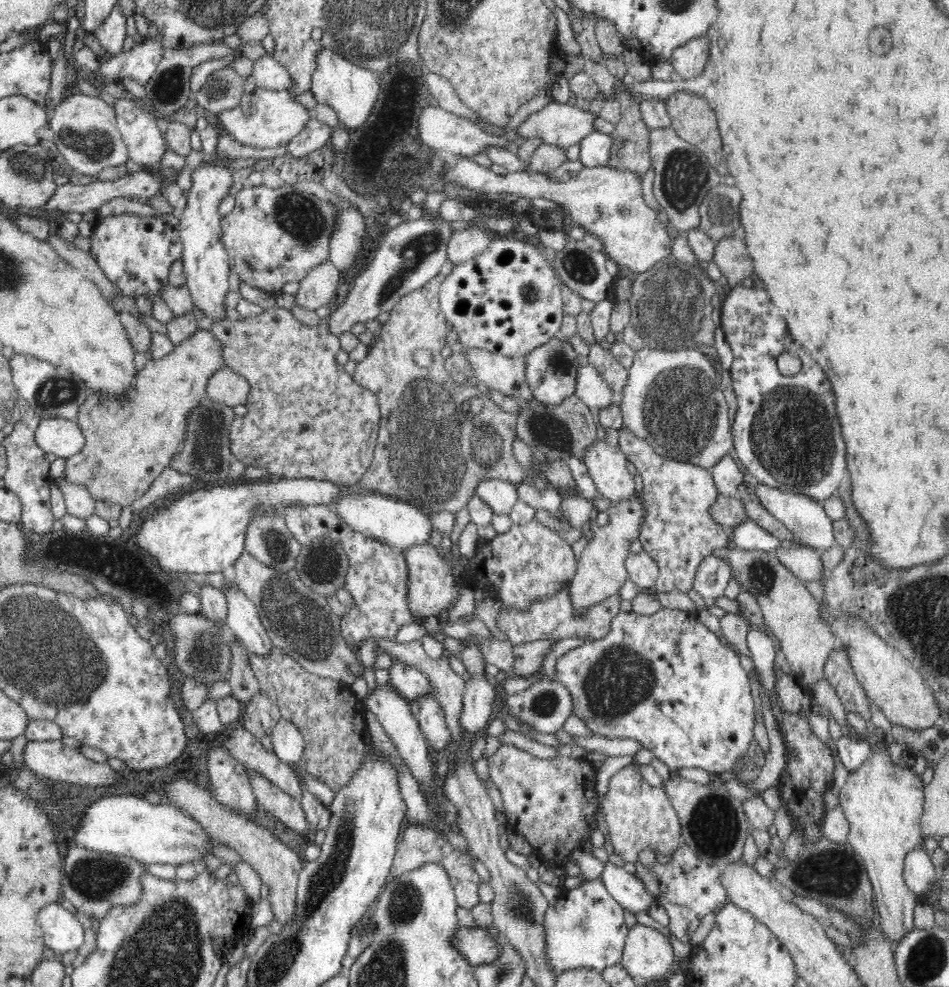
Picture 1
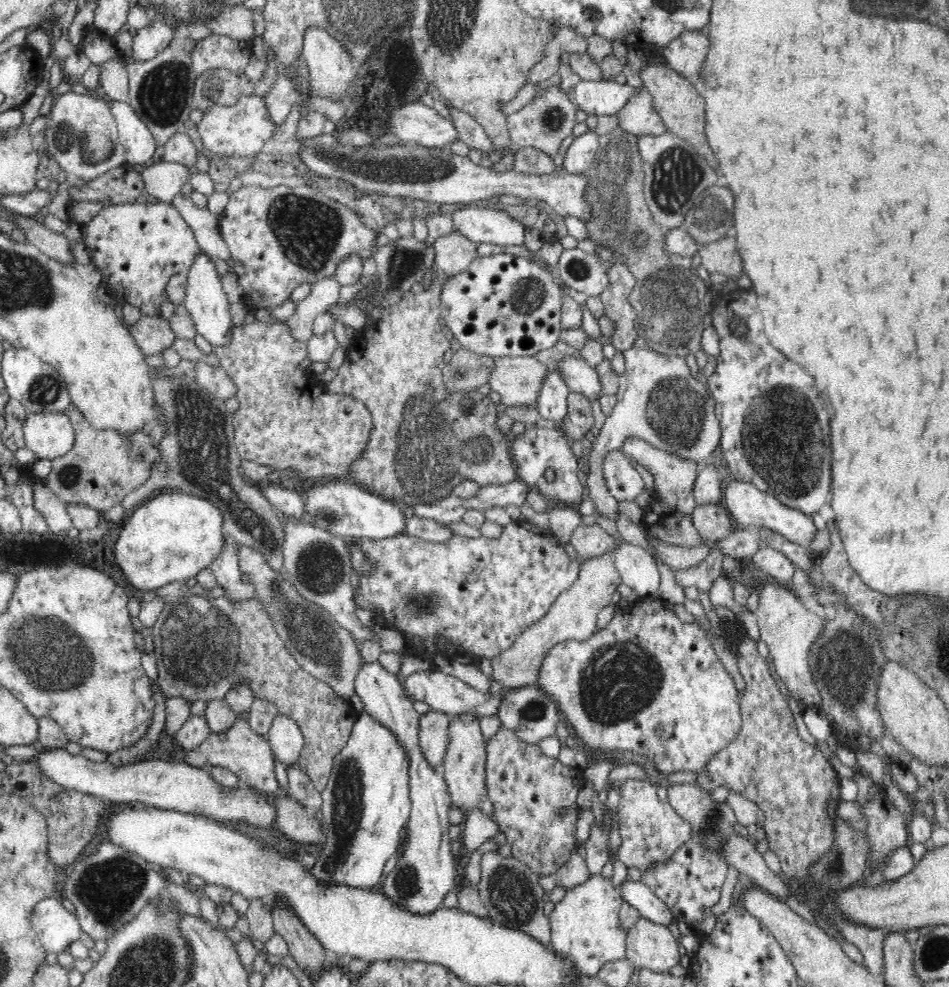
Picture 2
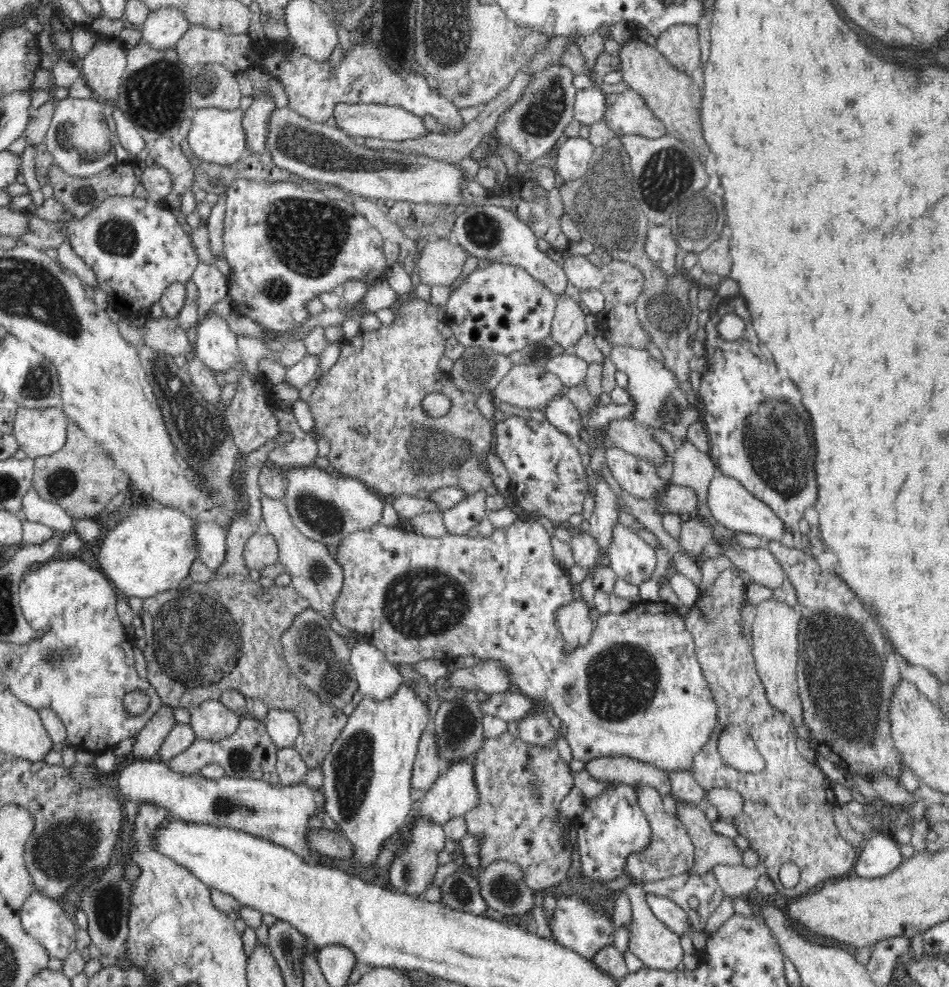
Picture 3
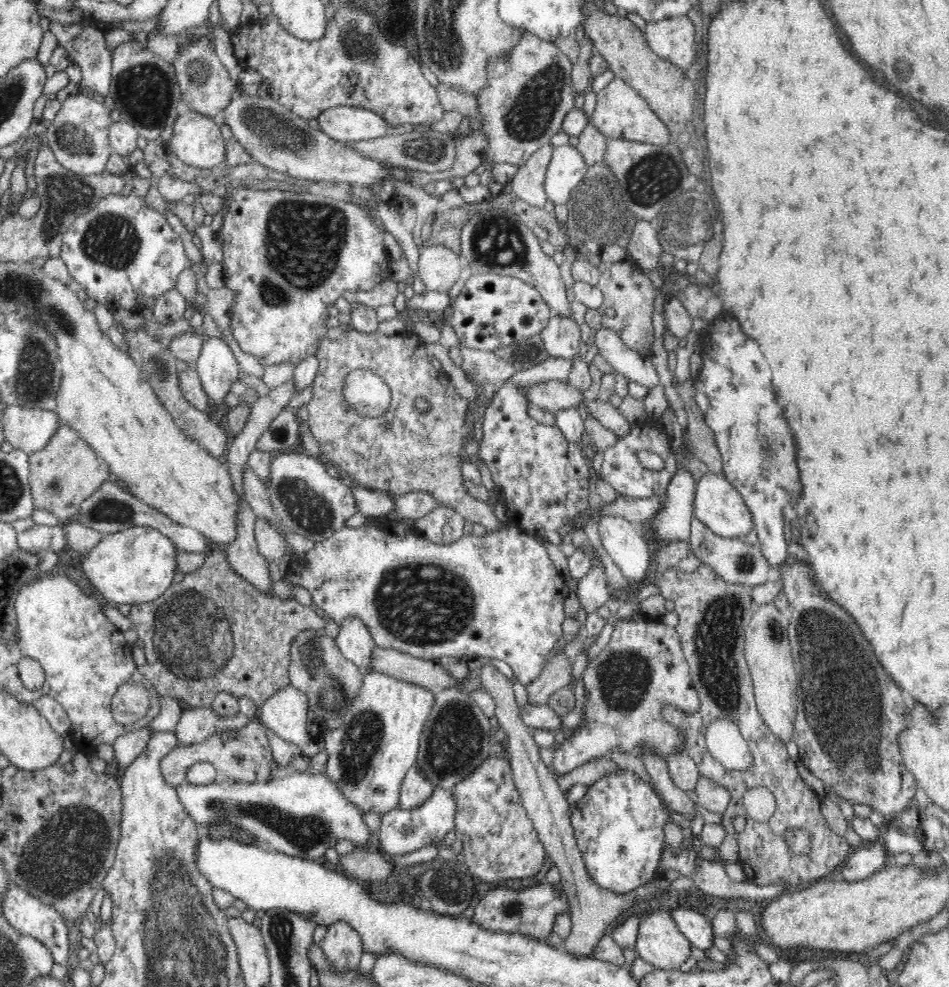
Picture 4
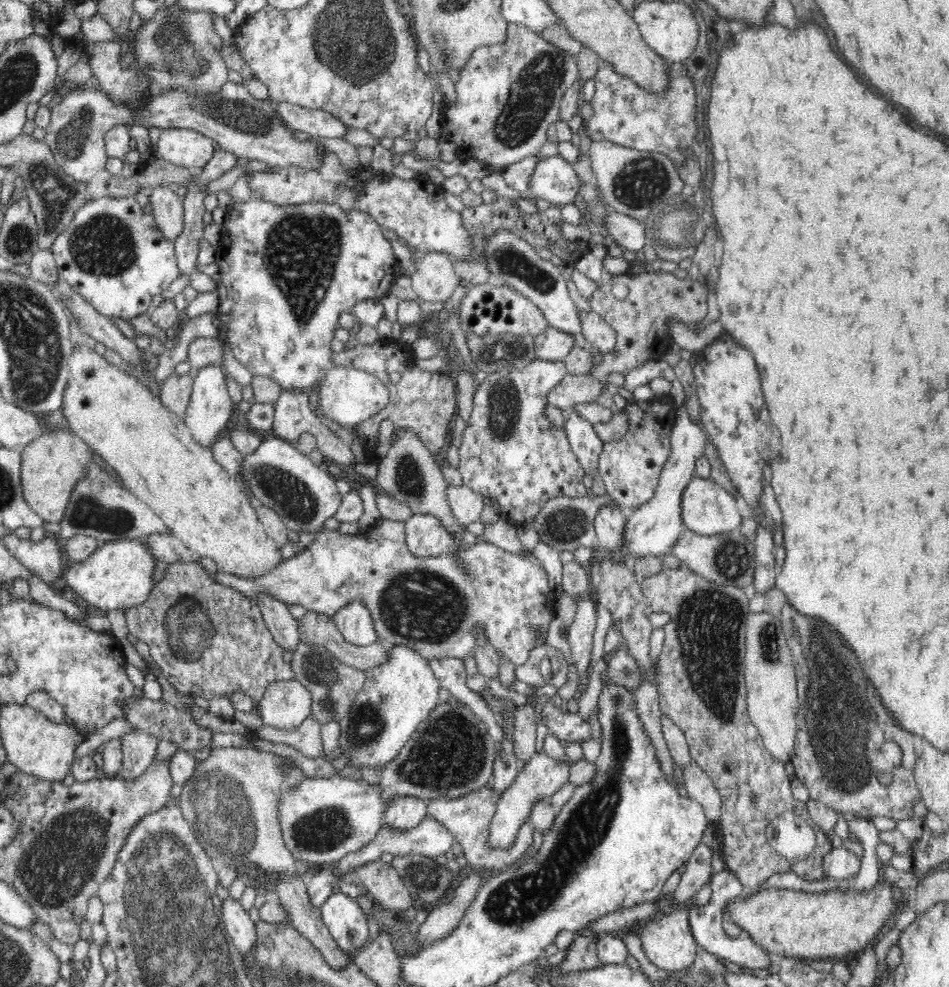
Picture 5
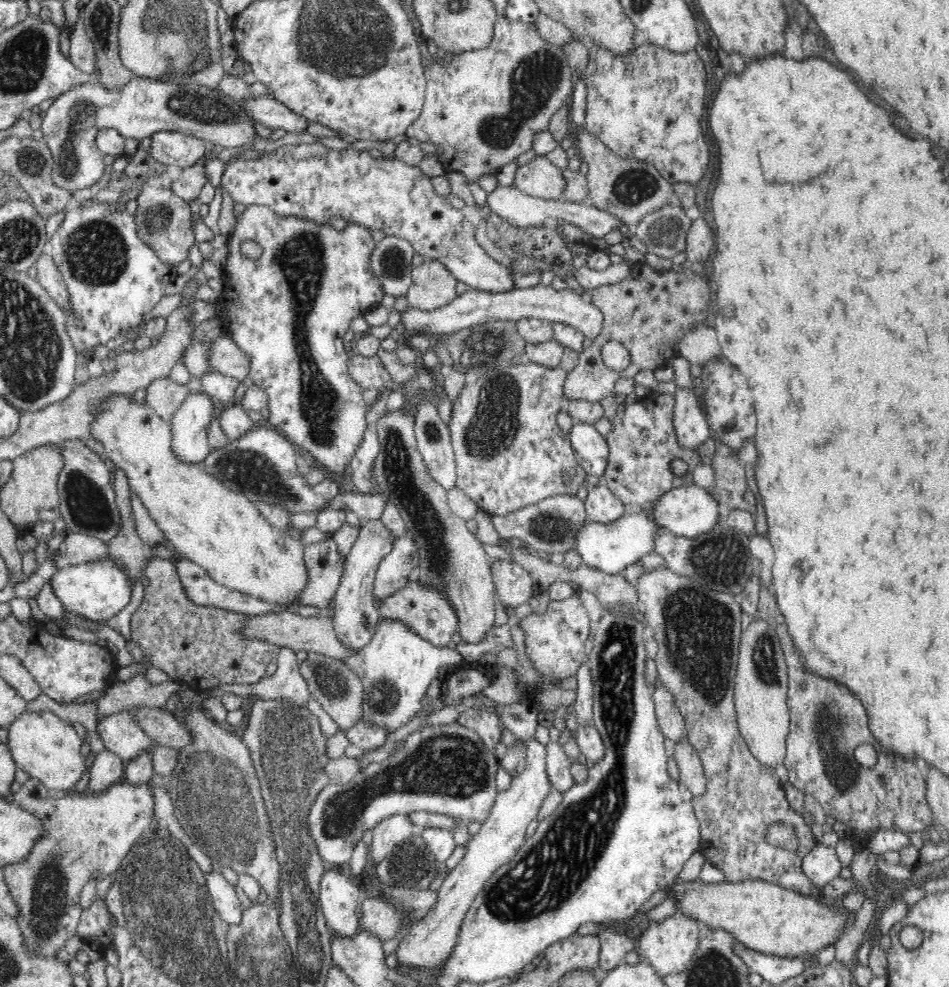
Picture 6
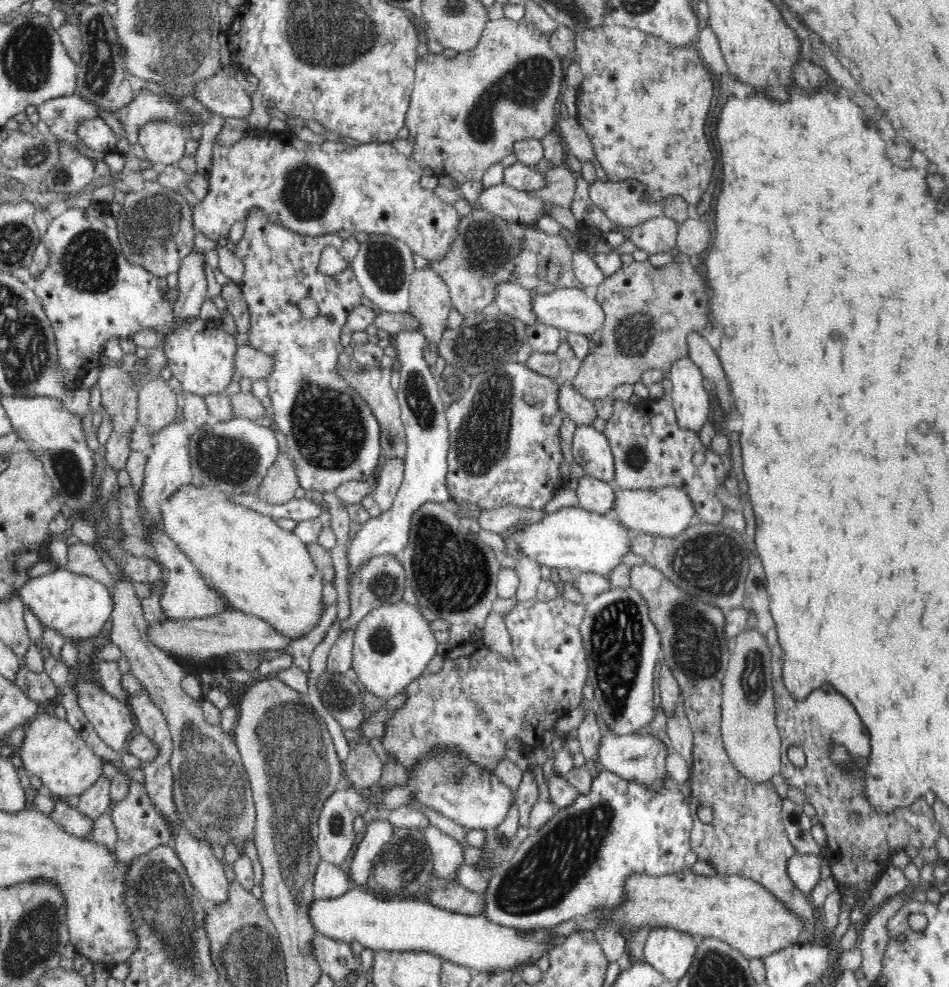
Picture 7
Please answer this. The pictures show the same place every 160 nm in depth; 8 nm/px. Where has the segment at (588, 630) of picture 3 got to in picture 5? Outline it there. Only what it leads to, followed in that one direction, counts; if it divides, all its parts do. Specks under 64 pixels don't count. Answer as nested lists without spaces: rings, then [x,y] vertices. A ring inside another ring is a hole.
[[[526,703],[525,705],[518,707],[518,711],[515,712],[514,742],[512,742],[512,753],[520,765],[534,756],[534,753],[536,753],[536,738],[538,738],[538,734],[536,734],[538,725],[536,708],[532,703]]]

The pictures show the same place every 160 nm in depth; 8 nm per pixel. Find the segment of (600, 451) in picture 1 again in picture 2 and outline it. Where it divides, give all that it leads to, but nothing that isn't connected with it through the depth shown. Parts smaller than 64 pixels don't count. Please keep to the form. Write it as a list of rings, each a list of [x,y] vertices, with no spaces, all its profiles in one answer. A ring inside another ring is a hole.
[[[621,449],[610,451],[603,460],[603,477],[609,493],[618,501],[634,500],[644,492],[644,481]]]

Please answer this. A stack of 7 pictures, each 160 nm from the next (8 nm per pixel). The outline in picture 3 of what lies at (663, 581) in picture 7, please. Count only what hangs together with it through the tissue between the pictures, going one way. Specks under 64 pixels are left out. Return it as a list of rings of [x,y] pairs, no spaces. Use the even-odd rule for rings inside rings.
[[[731,569],[724,570],[709,592],[701,593],[698,603],[692,607],[692,613],[685,618],[685,626],[695,639],[695,650],[698,663],[706,681],[710,683],[714,701],[719,707],[718,726],[734,724],[746,729],[755,742],[758,752],[765,762],[764,770],[757,773],[747,773],[732,768],[718,751],[718,738],[708,738],[703,749],[694,756],[692,769],[696,782],[705,790],[732,789],[740,793],[744,808],[740,816],[733,817],[734,826],[738,834],[748,839],[748,846],[758,853],[760,864],[767,868],[769,878],[775,884],[778,894],[789,898],[799,897],[809,893],[810,888],[828,882],[830,878],[846,877],[854,869],[858,858],[855,848],[840,836],[835,825],[833,813],[837,807],[834,786],[824,775],[815,761],[806,760],[796,747],[796,735],[788,719],[775,710],[766,697],[766,687],[760,681],[756,672],[756,663],[752,655],[752,648],[742,632],[742,609],[746,602],[745,578],[734,574]],[[793,862],[800,868],[800,880],[794,888],[785,888],[778,877],[780,867]]]

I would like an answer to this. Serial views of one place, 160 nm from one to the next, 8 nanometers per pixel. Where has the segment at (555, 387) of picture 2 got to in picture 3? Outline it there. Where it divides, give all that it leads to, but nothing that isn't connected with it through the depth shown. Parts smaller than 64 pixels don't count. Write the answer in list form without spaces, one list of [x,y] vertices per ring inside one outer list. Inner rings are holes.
[[[566,394],[556,395],[544,408],[547,422],[570,438],[578,438],[582,429],[582,417]]]

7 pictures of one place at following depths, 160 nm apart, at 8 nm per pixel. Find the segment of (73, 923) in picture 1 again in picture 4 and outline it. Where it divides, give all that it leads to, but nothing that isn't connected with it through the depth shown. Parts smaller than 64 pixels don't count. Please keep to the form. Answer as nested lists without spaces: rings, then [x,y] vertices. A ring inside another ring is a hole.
[[[10,884],[6,894],[4,894],[2,913],[15,929],[44,943],[44,946],[51,952],[54,963],[66,965],[68,956],[70,956],[68,927],[66,927],[62,915],[53,906],[42,903],[40,899],[33,897],[26,889],[16,884]]]

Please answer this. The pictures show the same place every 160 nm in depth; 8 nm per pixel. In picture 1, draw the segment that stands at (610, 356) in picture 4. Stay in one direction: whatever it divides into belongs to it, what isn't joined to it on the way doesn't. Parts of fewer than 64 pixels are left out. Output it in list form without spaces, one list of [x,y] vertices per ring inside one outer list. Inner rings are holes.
[[[648,340],[643,342],[643,347],[636,350],[633,358],[633,363],[627,372],[629,373],[626,384],[621,393],[620,410],[623,418],[622,429],[628,429],[634,435],[647,440],[651,447],[663,457],[672,458],[678,462],[690,463],[693,465],[700,465],[701,467],[710,468],[714,464],[718,464],[723,456],[728,455],[728,450],[732,449],[732,433],[730,430],[730,418],[728,417],[728,398],[724,397],[724,386],[720,385],[721,375],[716,374],[714,366],[712,366],[711,356],[704,355],[702,352],[696,350],[697,346],[691,346],[690,349],[683,349],[680,351],[667,351],[650,348]]]

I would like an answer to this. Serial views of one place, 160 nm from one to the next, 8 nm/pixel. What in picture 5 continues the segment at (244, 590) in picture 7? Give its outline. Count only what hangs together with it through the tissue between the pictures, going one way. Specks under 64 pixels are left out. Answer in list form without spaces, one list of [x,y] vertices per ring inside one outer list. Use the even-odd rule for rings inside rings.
[[[73,347],[67,363],[69,366],[70,378],[68,378],[68,386],[64,389],[62,406],[60,408],[63,412],[63,418],[68,422],[70,431],[82,438],[93,452],[98,453],[100,458],[105,460],[108,466],[114,468],[114,472],[121,478],[121,485],[132,494],[136,495],[138,499],[142,499],[144,504],[148,505],[148,507],[168,525],[170,534],[178,537],[189,549],[192,549],[196,554],[207,559],[209,563],[216,564],[216,567],[220,567],[222,574],[236,575],[237,578],[244,578],[245,580],[255,580],[268,574],[268,572],[274,572],[274,570],[276,570],[276,565],[282,562],[282,548],[277,546],[274,540],[268,538],[268,535],[265,533],[257,517],[255,506],[245,495],[246,492],[242,490],[238,481],[231,477],[228,471],[224,470],[222,465],[216,462],[211,447],[204,447],[196,442],[196,439],[194,439],[190,431],[188,431],[188,427],[184,426],[183,419],[176,415],[176,413],[172,413],[172,411],[168,410],[168,407],[164,406],[164,403],[160,401],[160,397],[154,397],[152,393],[150,393],[150,389],[142,385],[138,381],[138,378],[127,370],[124,364],[112,365],[106,360],[104,355],[98,354],[98,352],[89,347],[79,349]]]

